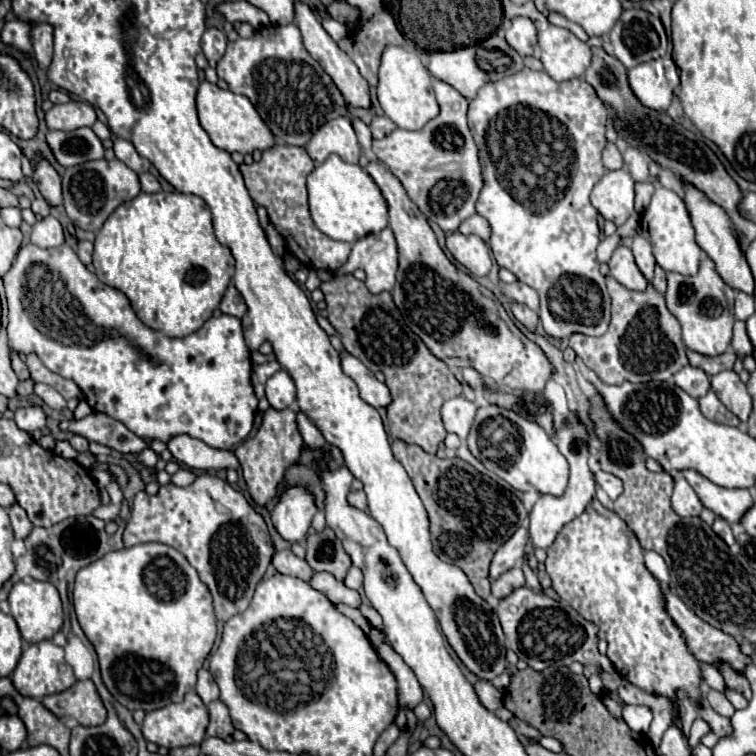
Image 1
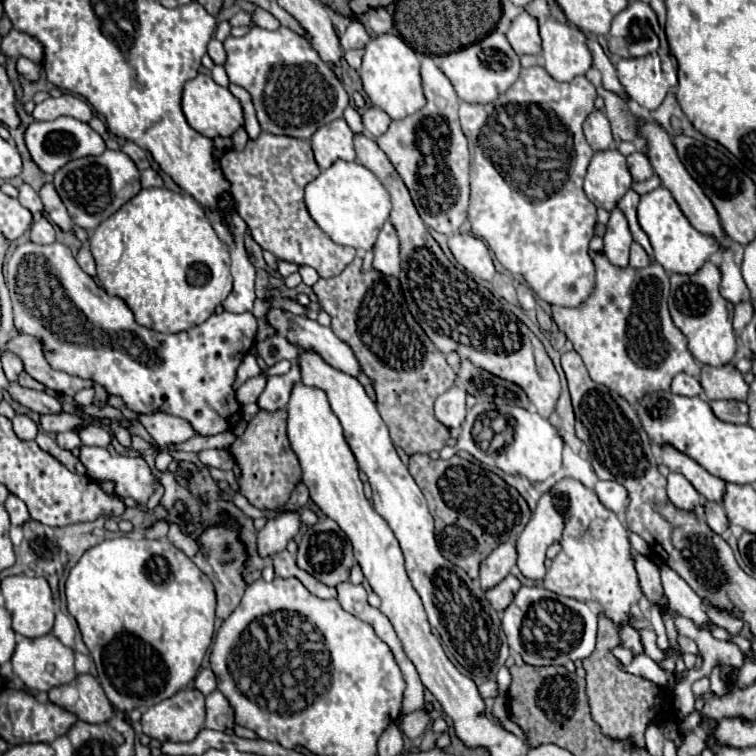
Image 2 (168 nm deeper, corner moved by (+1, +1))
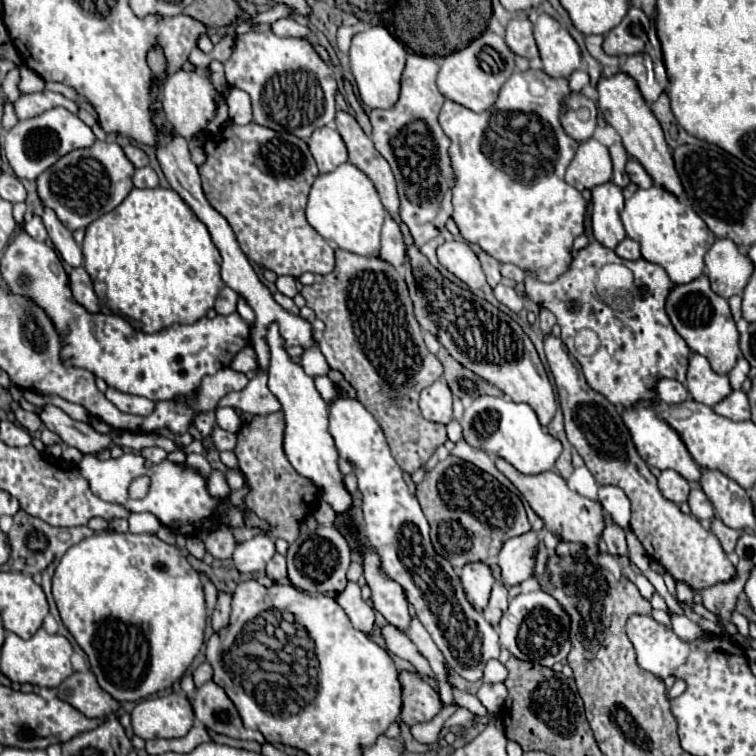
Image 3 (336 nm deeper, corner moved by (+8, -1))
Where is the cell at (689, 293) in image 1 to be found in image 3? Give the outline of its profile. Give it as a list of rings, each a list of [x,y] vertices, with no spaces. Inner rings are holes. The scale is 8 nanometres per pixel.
[[[706,276],[696,278],[694,282],[676,286],[668,296],[666,312],[668,312],[676,332],[686,340],[690,350],[706,356],[716,374],[728,374],[734,368],[738,354],[740,354],[736,322],[730,314],[728,300],[718,296],[716,292],[712,292]]]

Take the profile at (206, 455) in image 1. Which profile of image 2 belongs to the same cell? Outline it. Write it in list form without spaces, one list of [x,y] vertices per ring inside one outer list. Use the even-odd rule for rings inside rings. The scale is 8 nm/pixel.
[[[109,396],[107,404],[119,408],[125,418],[129,420],[139,420],[147,432],[151,434],[151,438],[163,448],[167,444],[183,444],[187,442],[195,432],[193,428],[189,428],[189,422],[181,420],[181,418],[175,418],[175,416],[169,416],[165,412],[155,412],[151,416],[141,416],[141,414],[133,414],[125,408],[125,404],[121,404],[121,400],[117,400],[115,396]]]

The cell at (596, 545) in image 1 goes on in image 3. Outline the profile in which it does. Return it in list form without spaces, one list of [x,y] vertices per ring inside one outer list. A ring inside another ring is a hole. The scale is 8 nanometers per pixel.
[[[504,458],[494,460],[496,468],[522,492],[522,496],[528,500],[530,508],[544,520],[546,528],[550,532],[556,532],[562,536],[562,540],[574,540],[574,542],[584,542],[588,546],[586,556],[592,558],[598,552],[598,540],[602,536],[602,508],[598,502],[592,502],[578,492],[570,490],[564,482],[564,478],[552,470],[540,472],[536,476],[526,476],[518,472],[510,462]]]

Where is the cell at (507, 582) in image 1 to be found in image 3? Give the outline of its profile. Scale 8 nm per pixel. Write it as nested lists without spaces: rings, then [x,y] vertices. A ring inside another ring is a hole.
[[[496,582],[494,588],[492,588],[490,602],[488,602],[486,610],[484,610],[484,618],[486,618],[494,628],[498,628],[498,622],[500,622],[504,610],[506,610],[506,606],[508,606],[508,588],[502,586],[500,582]]]

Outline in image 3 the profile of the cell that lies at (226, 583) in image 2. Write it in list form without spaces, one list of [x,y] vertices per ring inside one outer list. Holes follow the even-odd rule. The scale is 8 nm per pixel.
[[[220,592],[218,594],[216,610],[212,612],[212,626],[214,626],[214,630],[218,632],[220,626],[226,626],[228,624],[228,618],[230,618],[230,596]]]

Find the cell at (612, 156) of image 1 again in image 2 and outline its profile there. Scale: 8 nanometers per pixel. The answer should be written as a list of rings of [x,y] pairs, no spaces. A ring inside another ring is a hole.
[[[595,110],[593,114],[589,114],[589,120],[585,120],[585,128],[583,130],[585,130],[589,146],[595,152],[609,150],[613,146],[611,126],[609,126],[609,120],[607,120],[607,116],[603,112]]]

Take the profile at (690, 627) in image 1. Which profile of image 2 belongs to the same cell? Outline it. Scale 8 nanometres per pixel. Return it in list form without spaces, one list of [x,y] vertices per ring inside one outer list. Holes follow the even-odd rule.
[[[633,550],[633,560],[635,560],[637,574],[639,574],[641,590],[647,596],[647,600],[651,604],[657,604],[661,610],[667,610],[669,608],[669,600],[667,600],[667,596],[663,592],[663,586],[661,586],[659,568],[647,556],[641,556],[635,550]]]

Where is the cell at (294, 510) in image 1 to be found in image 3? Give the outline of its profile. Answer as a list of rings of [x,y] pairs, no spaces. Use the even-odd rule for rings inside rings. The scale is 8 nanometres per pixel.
[[[266,534],[266,536],[254,536],[252,540],[236,546],[234,550],[234,566],[238,572],[242,574],[250,574],[250,572],[262,572],[266,562],[274,556],[274,540]]]

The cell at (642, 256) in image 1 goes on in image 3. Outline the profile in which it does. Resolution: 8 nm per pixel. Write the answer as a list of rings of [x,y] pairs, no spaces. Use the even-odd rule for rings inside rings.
[[[624,238],[624,240],[616,246],[614,252],[616,252],[620,258],[624,258],[624,260],[638,260],[638,258],[640,258],[640,244],[634,242],[632,238]]]

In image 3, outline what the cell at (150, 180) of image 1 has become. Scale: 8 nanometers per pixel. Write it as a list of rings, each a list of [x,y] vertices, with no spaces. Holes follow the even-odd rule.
[[[150,166],[138,168],[134,174],[134,186],[136,188],[156,188],[158,186],[158,176]]]

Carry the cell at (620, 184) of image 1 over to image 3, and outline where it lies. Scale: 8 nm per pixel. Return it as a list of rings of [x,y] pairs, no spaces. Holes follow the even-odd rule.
[[[594,138],[580,142],[572,162],[566,168],[566,182],[576,190],[584,190],[598,186],[598,182],[608,182],[610,178],[612,162],[608,148]]]

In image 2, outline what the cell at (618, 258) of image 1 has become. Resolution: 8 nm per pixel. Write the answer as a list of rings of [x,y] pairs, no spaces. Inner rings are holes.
[[[613,210],[609,224],[607,224],[607,234],[605,234],[605,250],[603,254],[609,258],[609,262],[617,268],[627,268],[629,266],[629,246],[633,242],[629,226],[621,210]]]

